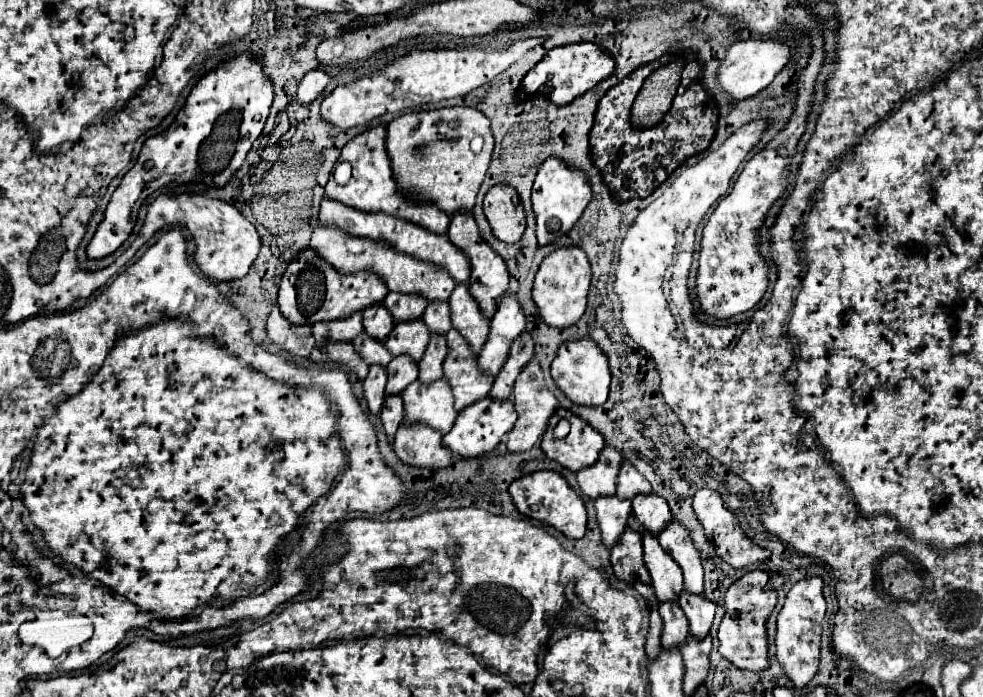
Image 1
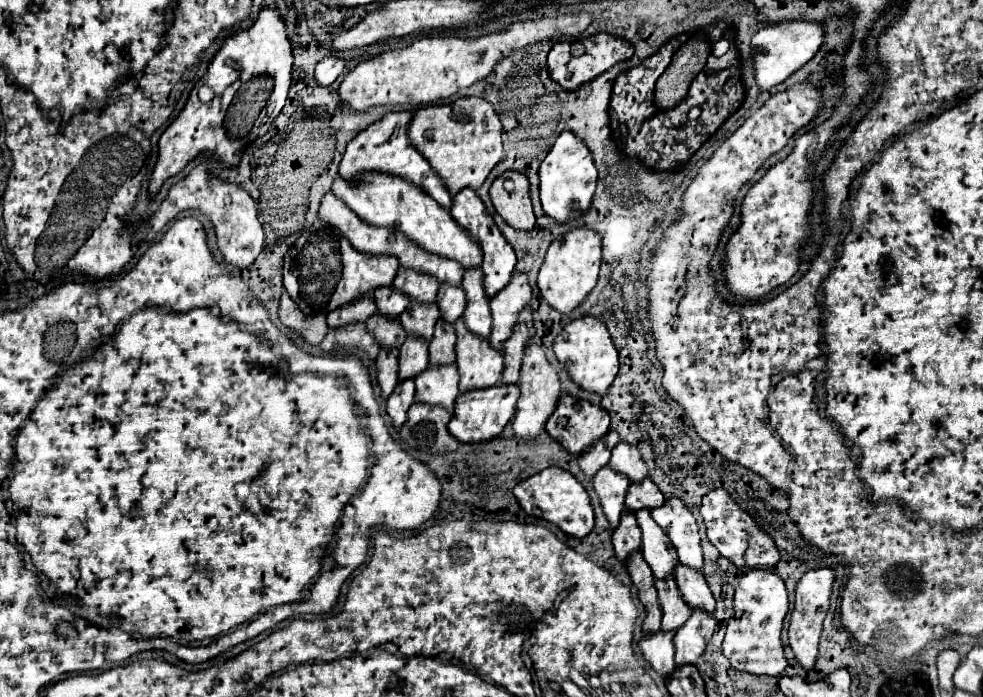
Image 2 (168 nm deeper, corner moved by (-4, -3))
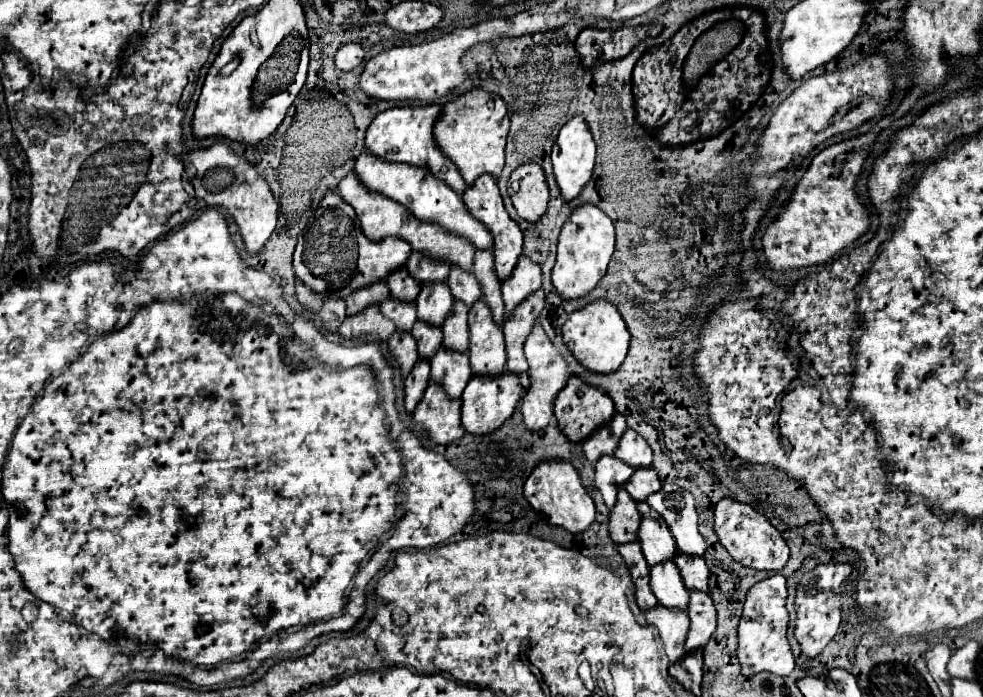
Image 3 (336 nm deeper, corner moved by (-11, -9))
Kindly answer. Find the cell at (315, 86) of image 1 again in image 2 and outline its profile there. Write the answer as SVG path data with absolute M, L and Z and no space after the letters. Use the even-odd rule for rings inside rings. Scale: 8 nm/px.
M340 55L324 57L324 59L316 65L316 71L314 71L314 81L316 81L316 85L320 85L320 87L332 85L332 83L338 79L338 75L344 71L344 65L346 65L346 61L344 61L344 57L340 57Z

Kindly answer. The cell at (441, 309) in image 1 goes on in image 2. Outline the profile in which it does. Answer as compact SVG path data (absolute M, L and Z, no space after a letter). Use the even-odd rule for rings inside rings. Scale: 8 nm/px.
M440 285L438 289L438 297L436 297L436 305L440 309L440 317L448 323L454 323L462 317L464 313L464 305L466 305L466 297L464 291L460 287L452 287L452 285Z

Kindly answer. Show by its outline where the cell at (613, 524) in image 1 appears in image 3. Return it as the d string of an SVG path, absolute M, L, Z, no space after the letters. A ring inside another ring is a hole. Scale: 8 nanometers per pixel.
M603 455L595 463L595 471L597 471L595 473L595 487L601 491L605 505L611 509L615 505L617 489L631 477L631 473L635 469L627 463L623 463L621 459L615 459L611 455Z

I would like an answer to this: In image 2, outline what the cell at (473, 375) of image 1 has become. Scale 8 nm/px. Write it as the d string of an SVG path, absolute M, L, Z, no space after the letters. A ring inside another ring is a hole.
M464 321L454 323L456 329L456 367L460 373L460 393L472 389L488 389L500 383L502 355L494 351L488 339L472 335Z

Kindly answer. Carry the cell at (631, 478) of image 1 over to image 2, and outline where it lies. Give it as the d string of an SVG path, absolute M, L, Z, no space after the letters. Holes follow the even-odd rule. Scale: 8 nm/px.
M620 441L612 449L612 457L610 457L608 465L610 465L610 469L616 469L618 473L628 475L630 481L644 481L648 477L648 469L646 469L638 449L628 445L626 441Z

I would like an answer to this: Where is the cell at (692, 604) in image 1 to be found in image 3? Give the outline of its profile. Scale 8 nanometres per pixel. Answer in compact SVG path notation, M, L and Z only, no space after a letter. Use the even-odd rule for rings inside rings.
M675 555L675 565L681 571L683 583L687 589L699 589L699 591L709 591L707 579L709 579L709 571L707 565L703 561L703 557L697 555Z

